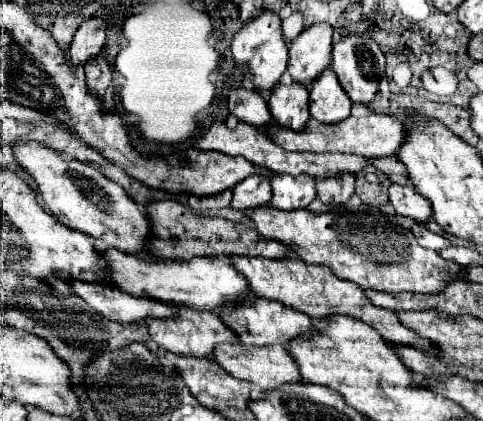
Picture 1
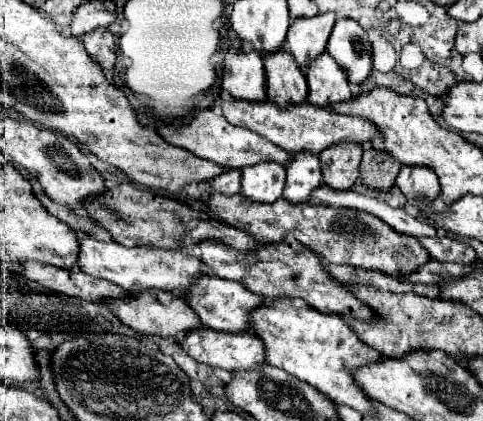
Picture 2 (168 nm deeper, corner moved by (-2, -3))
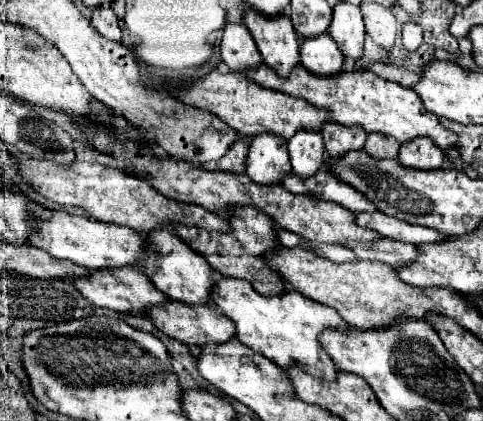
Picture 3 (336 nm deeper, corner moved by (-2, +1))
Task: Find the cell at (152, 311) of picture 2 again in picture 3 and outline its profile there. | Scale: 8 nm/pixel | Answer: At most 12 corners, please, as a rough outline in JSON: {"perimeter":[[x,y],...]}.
{"perimeter":[[134,266],[72,280],[94,306],[140,312],[168,298]]}

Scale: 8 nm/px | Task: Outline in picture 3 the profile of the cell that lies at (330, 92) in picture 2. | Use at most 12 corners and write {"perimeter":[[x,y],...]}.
{"perimeter":[[328,32],[302,38],[300,62],[314,74],[342,70],[342,52]]}

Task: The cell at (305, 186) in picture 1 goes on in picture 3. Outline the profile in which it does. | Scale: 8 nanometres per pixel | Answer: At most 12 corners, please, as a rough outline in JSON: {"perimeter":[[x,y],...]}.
{"perimeter":[[298,130],[288,140],[294,174],[322,166],[324,142],[316,130]]}

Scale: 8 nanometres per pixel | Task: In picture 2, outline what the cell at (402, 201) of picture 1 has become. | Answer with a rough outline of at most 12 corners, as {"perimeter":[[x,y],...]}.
{"perimeter":[[404,166],[396,186],[406,200],[432,204],[438,178]]}

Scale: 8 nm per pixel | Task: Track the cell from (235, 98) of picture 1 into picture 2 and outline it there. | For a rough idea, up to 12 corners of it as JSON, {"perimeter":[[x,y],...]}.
{"perimeter":[[228,52],[222,90],[234,100],[266,102],[264,60]]}

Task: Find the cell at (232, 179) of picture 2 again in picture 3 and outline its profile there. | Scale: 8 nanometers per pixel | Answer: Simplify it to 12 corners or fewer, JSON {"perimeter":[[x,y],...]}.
{"perimeter":[[240,136],[228,152],[204,168],[246,172],[252,136]]}

